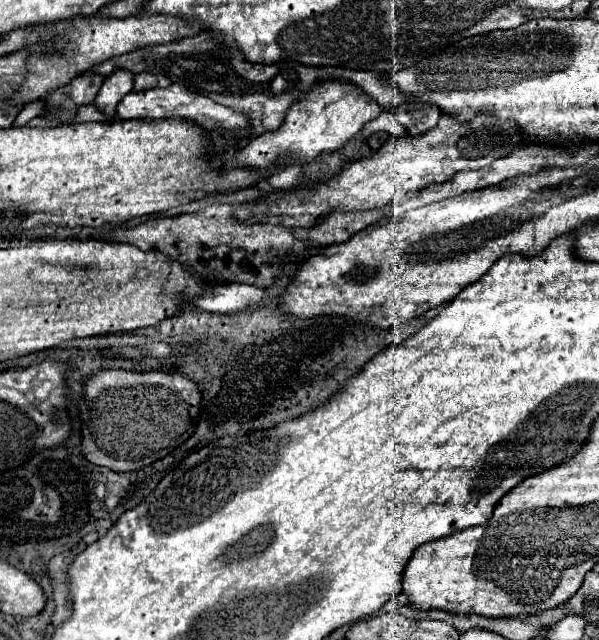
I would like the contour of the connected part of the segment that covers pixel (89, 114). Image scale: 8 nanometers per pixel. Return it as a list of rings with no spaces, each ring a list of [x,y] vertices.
[[[87,105],[87,109],[79,111],[79,117],[75,117],[77,123],[85,123],[85,121],[103,121],[103,113],[95,111],[95,105]]]

